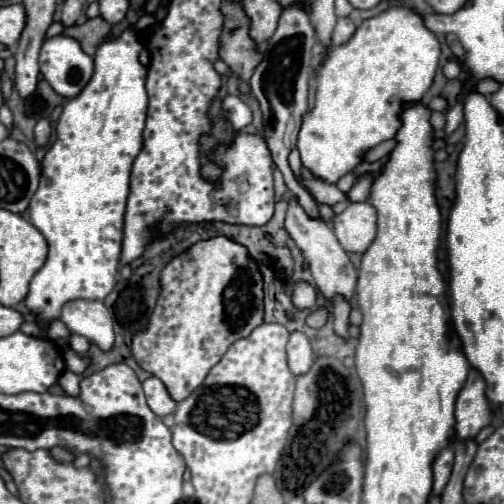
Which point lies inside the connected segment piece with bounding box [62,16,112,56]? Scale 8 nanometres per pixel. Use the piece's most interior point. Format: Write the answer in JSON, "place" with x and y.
{"place":[92,31]}

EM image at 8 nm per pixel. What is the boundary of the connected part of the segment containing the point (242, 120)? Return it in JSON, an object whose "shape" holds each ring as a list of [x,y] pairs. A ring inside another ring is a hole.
{"shape":[[[226,96],[222,102],[222,108],[224,108],[228,120],[232,122],[234,130],[242,130],[244,126],[248,126],[252,122],[252,110],[238,96]]]}

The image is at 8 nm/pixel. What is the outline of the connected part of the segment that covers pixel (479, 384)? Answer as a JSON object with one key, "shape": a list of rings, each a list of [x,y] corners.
{"shape":[[[472,368],[464,388],[456,398],[456,426],[454,426],[454,440],[456,438],[474,438],[484,426],[492,422],[492,410],[484,396],[484,378]]]}

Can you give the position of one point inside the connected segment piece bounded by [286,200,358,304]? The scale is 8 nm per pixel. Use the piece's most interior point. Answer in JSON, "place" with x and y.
{"place":[333,273]}

